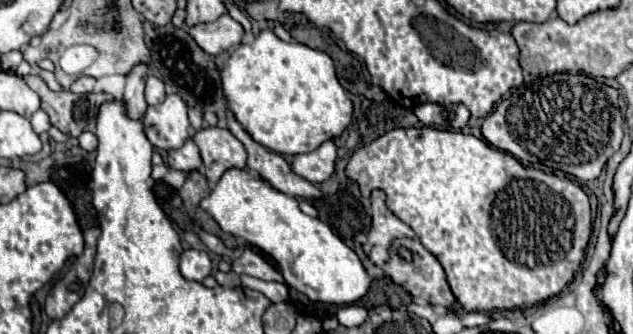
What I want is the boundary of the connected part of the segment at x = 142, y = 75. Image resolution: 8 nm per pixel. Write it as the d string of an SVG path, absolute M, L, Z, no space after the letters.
M138 63L132 67L132 71L126 75L126 91L124 91L124 103L128 105L128 113L134 119L144 117L144 83L150 75L150 67L146 63Z

